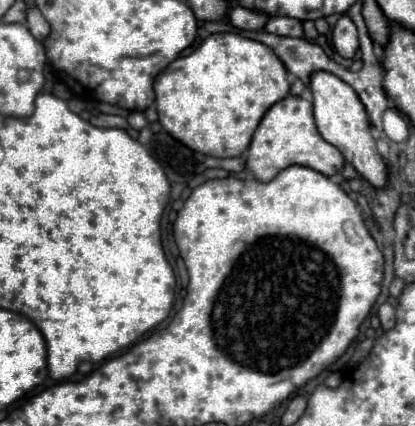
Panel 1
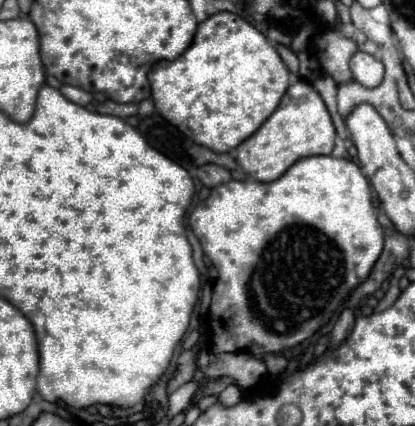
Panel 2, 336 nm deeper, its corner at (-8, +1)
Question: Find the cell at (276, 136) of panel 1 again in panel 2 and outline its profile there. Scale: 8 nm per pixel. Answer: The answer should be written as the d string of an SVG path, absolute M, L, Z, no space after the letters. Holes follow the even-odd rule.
M304 80L294 82L274 114L236 148L236 160L242 170L258 182L280 178L296 160L316 154L330 154L334 148L334 124L320 94Z

